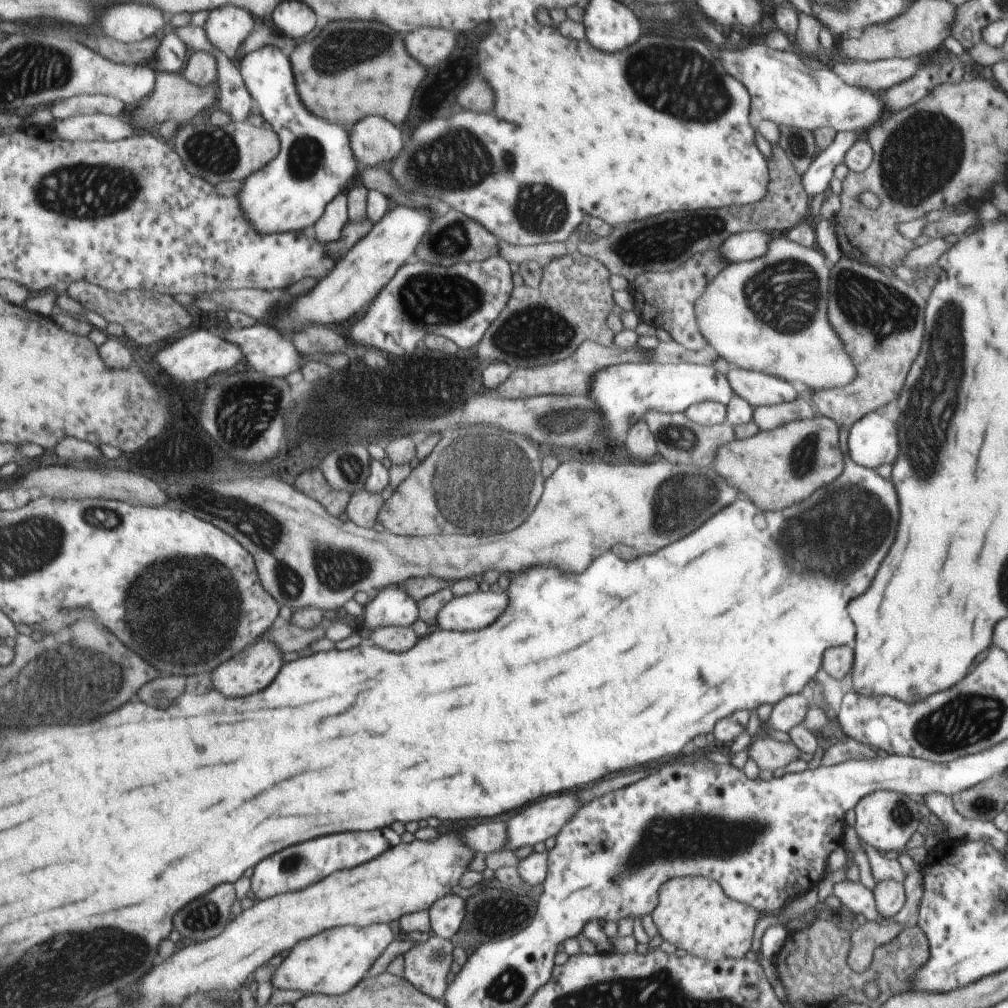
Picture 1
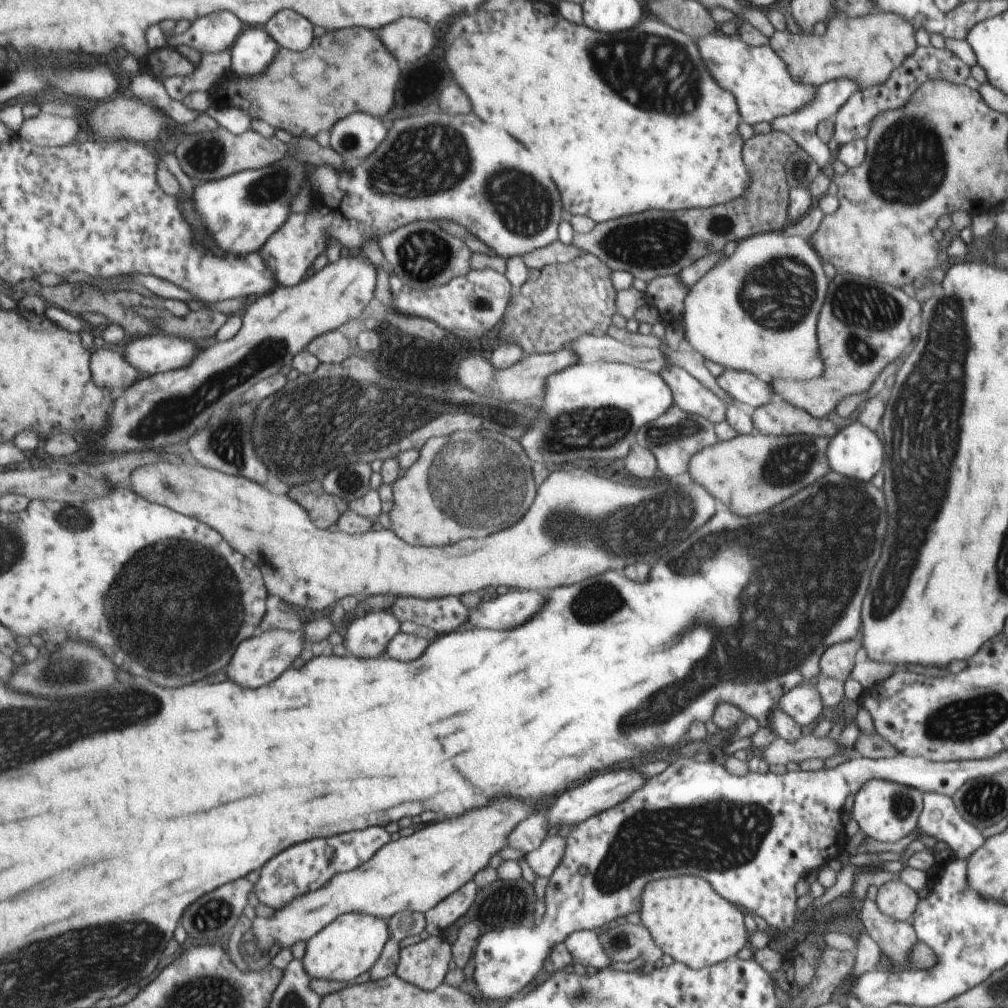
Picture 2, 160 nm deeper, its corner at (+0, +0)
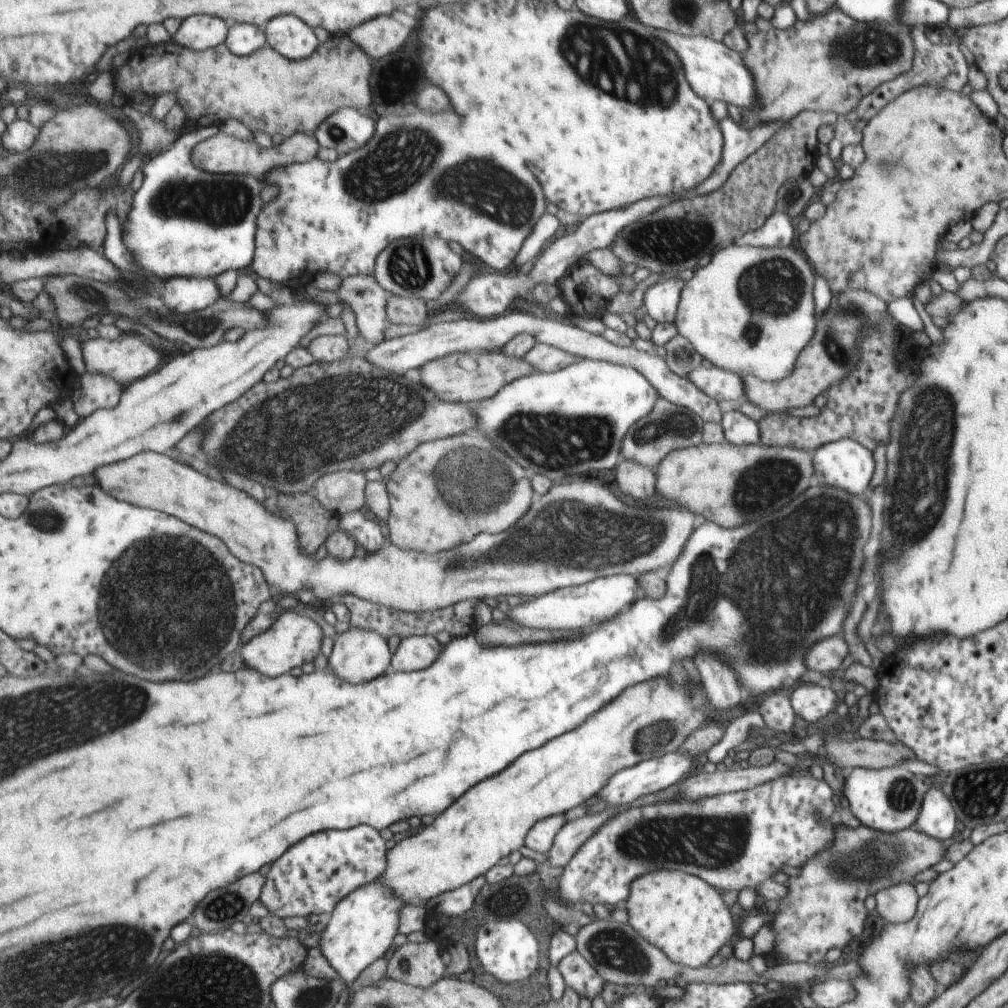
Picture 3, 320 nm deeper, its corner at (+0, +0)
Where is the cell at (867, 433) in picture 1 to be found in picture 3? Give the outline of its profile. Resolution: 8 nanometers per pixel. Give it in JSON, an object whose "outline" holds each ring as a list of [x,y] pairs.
{"outline":[[[848,437],[823,444],[823,446],[817,448],[812,452],[812,462],[813,469],[816,470],[813,478],[815,484],[839,488],[839,490],[857,497],[861,496],[863,490],[869,486],[874,470],[871,450]]]}

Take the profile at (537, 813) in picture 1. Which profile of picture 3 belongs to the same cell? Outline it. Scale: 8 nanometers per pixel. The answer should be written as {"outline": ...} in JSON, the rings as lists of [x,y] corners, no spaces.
{"outline":[[[676,749],[673,750],[673,752],[669,752],[669,754],[657,755],[648,760],[643,760],[634,766],[629,766],[629,768],[623,768],[623,770],[615,772],[615,774],[607,780],[607,784],[595,794],[592,802],[601,800],[606,803],[606,808],[619,808],[619,806],[631,804],[631,802],[636,801],[640,797],[655,794],[655,792],[672,786],[675,782],[682,780],[684,777],[688,777],[692,760],[694,760],[694,758]]]}

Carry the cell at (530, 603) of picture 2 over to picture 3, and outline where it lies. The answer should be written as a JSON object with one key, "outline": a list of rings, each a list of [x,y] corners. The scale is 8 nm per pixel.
{"outline":[[[627,574],[597,577],[587,584],[573,586],[573,588],[561,588],[561,590],[549,592],[545,596],[521,598],[519,604],[509,605],[503,622],[508,622],[513,626],[521,626],[521,628],[531,628],[531,630],[541,630],[541,628],[545,628],[545,630],[571,630],[571,628],[581,628],[581,626],[591,628],[591,626],[597,626],[597,624],[617,616],[621,610],[624,610],[629,604],[633,604],[638,597],[643,596],[641,586],[642,584],[637,584],[635,577]]]}

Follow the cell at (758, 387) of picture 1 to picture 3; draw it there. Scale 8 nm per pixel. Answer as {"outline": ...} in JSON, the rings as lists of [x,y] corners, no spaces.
{"outline":[[[700,365],[695,370],[691,370],[686,378],[691,384],[695,384],[697,390],[705,392],[705,396],[709,396],[713,400],[719,400],[719,402],[745,397],[741,376],[714,365],[710,367]]]}

